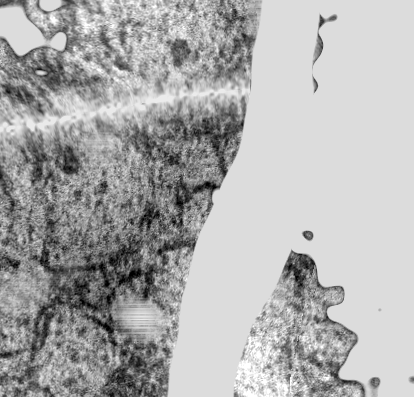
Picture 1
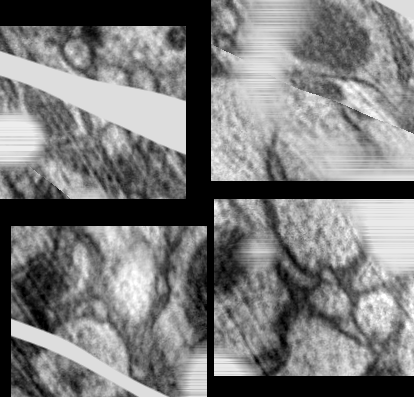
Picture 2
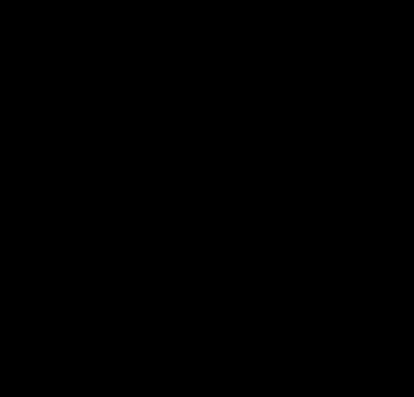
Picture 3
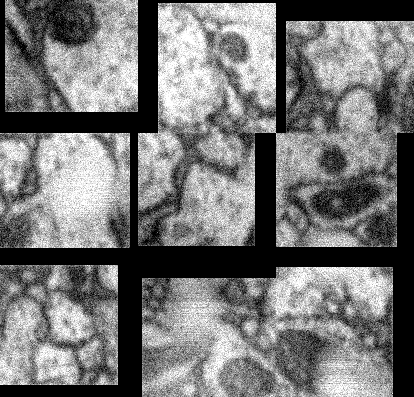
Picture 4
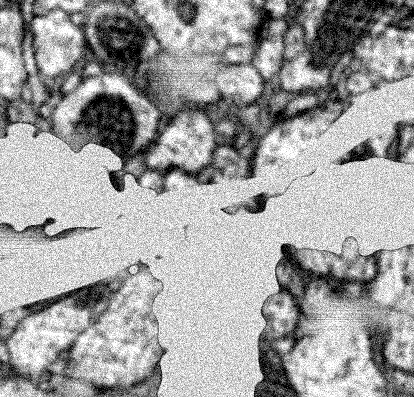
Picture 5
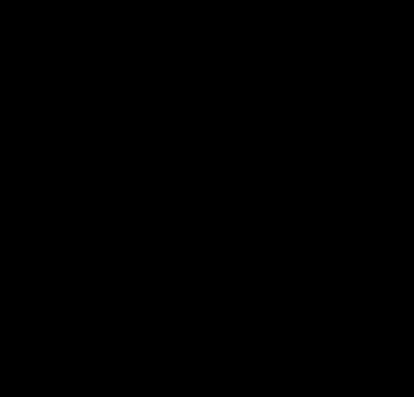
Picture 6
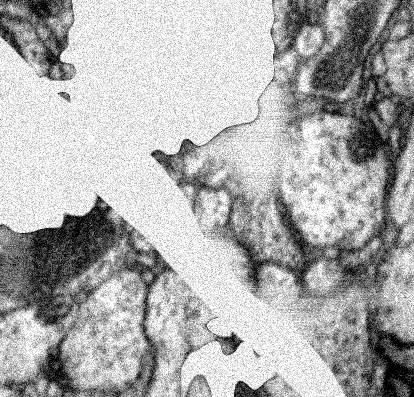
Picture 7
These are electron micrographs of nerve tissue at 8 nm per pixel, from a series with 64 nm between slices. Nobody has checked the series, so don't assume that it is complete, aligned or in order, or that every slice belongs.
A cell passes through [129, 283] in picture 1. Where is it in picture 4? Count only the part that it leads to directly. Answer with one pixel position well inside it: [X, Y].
[8, 160]

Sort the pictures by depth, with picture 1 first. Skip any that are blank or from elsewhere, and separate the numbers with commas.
1, 5, 7, 2, 4

